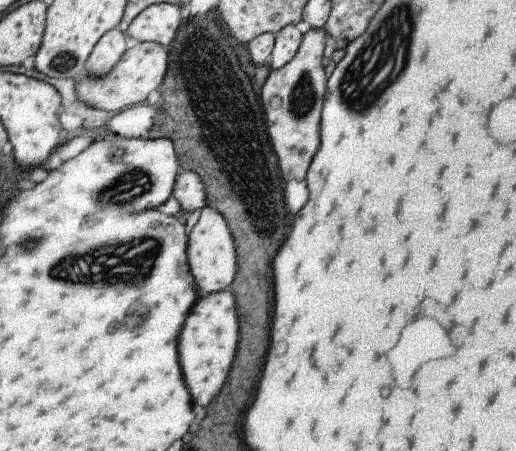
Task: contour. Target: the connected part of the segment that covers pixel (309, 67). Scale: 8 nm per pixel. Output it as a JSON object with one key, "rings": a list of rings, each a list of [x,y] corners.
{"rings":[[[310,28],[301,37],[293,58],[281,68],[271,69],[259,92],[267,120],[267,136],[274,155],[277,156],[279,172],[285,181],[303,180],[311,156],[317,152],[320,114],[326,87],[321,66],[326,36],[324,28]]]}

